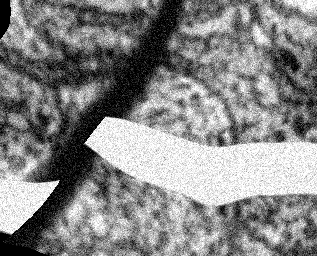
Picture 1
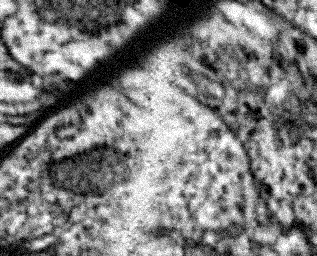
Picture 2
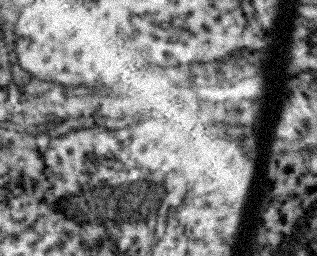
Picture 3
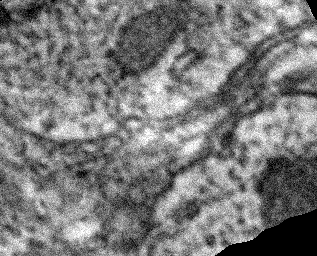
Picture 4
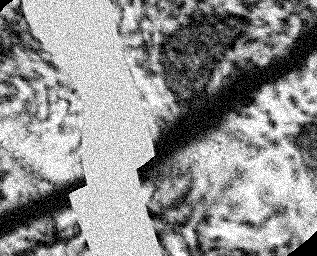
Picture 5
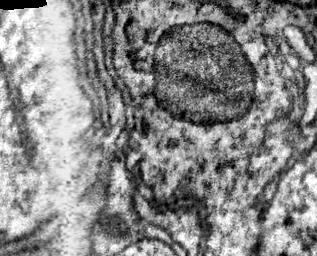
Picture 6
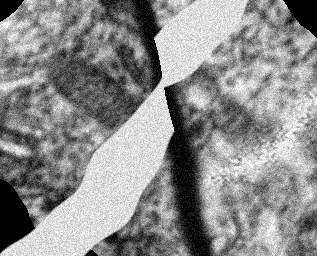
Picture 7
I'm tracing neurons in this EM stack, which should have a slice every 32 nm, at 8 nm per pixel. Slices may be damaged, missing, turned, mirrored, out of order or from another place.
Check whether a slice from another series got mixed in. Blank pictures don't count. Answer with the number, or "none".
6

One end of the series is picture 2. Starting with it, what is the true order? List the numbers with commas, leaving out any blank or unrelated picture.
2, 4, 5, 1, 3, 7

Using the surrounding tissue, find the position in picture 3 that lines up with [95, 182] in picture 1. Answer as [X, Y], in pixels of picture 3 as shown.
[169, 238]

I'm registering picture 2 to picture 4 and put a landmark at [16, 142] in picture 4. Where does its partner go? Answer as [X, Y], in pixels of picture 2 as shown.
[254, 140]

